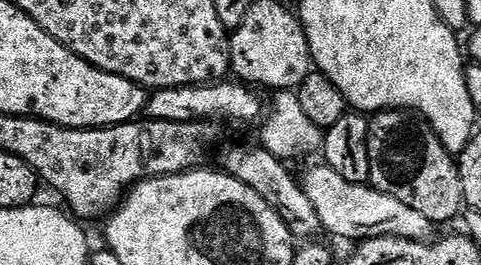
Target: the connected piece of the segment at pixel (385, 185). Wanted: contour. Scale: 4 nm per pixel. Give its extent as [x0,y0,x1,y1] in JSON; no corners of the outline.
[369,109,464,225]

